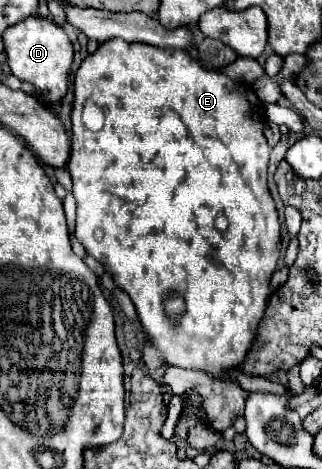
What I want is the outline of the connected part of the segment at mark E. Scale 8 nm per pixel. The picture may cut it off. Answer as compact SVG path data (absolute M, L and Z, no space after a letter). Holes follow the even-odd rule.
M112 38L112 40L104 42L104 44L100 44L100 48L98 48L94 54L90 54L90 56L82 62L82 66L78 68L78 72L76 72L76 82L74 82L74 84L76 84L76 88L74 88L74 94L76 94L76 96L74 96L74 108L72 108L72 156L70 156L70 162L68 162L68 170L70 170L72 182L74 182L74 190L72 190L72 192L74 192L74 198L76 198L76 238L78 238L78 242L84 246L84 250L86 250L90 256L94 256L102 266L106 266L108 274L114 278L114 282L118 284L118 288L122 288L122 290L130 296L130 300L134 302L138 320L140 320L140 324L142 324L142 332L144 332L146 342L148 342L148 344L144 346L144 350L142 350L142 360L144 360L144 364L146 364L150 370L156 370L156 368L160 368L160 364L166 364L166 366L180 366L180 368L188 368L188 370L202 370L202 372L206 372L206 374L212 376L212 378L222 378L222 376L226 376L228 372L232 372L232 370L236 370L236 368L240 368L240 366L244 364L244 358L246 358L248 350L252 348L252 342L254 342L254 338L256 338L256 328L258 328L258 324L260 324L260 320L262 320L262 316L264 316L268 298L270 298L270 294L272 294L272 290L270 290L270 278L272 278L272 274L274 274L274 270L276 270L276 266L278 266L278 260L280 260L280 256L282 256L282 248L280 248L280 242L282 242L282 238L280 238L280 220L278 220L276 204L274 204L274 200L272 200L272 196L270 196L270 192L268 192L268 182L266 182L266 168L268 168L270 146L266 144L266 138L264 138L264 134L262 134L264 104L256 98L256 94L252 92L250 86L238 84L238 82L234 82L234 86L232 86L232 80L230 80L228 76L224 76L224 74L220 74L220 72L206 70L198 60L190 58L184 50L156 48L156 46L150 46L150 44L128 44L128 42L124 42L122 38ZM86 100L92 100L96 106L100 106L100 108L104 110L106 124L104 124L104 128L102 128L100 132L90 132L90 130L82 124L82 108L84 108ZM218 214L224 214L224 216L230 220L230 226L228 226L226 232L218 232L218 230L214 228L214 218L216 218ZM174 298L182 298L182 302L184 302L180 312L172 312L172 310L168 308L168 302L172 302Z

